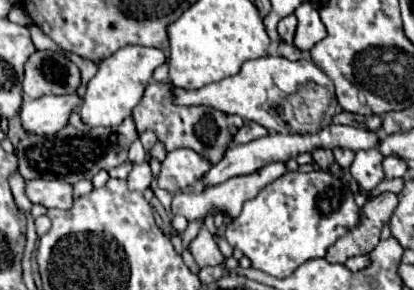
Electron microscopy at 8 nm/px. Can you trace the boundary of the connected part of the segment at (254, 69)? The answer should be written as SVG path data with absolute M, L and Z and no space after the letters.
M262 57L262 59L250 59L244 63L244 67L240 69L238 75L232 75L232 77L224 77L222 81L216 81L212 85L206 85L204 89L196 89L196 91L184 91L184 89L174 89L174 101L178 105L208 105L208 107L214 107L222 113L234 113L234 115L240 115L242 119L246 121L254 121L254 123L260 123L264 125L266 129L274 129L278 133L288 133L290 129L288 127L274 127L274 117L270 113L266 113L262 109L262 105L266 103L266 91L268 87L276 85L280 87L280 91L284 91L286 95L292 95L296 91L300 91L306 83L318 83L318 85L324 85L330 89L330 95L332 95L332 113L330 117L336 113L336 95L334 95L334 83L332 79L310 59L300 59L300 61L288 61L284 57Z

